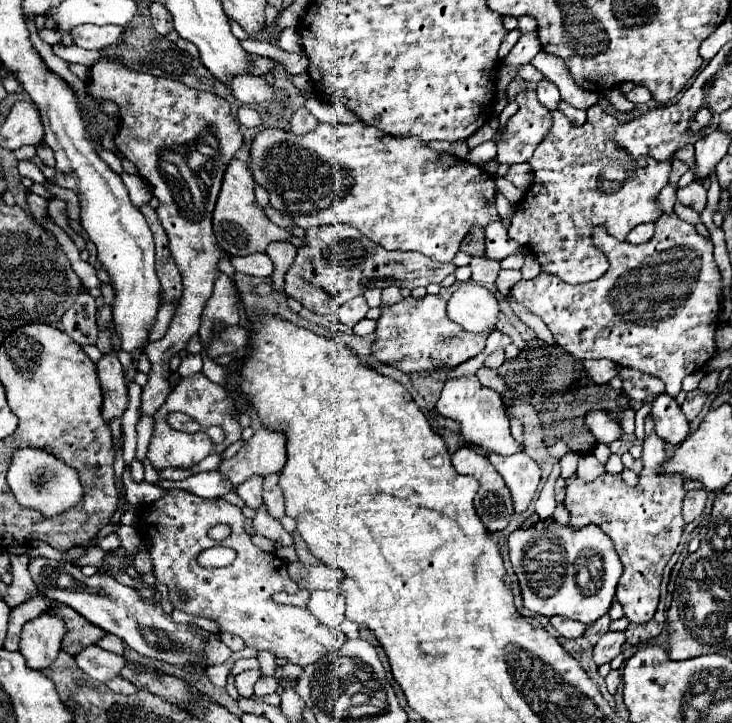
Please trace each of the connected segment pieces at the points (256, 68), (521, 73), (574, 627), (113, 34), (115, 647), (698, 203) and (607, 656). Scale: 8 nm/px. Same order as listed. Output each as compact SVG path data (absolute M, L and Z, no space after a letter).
M253 56L253 68L251 68L251 74L255 74L255 76L265 76L267 72L271 72L271 68L273 68L273 60L269 60L269 58L263 58L263 56Z
M523 64L523 66L519 66L519 68L517 68L517 76L523 78L523 80L531 80L531 82L537 82L539 78L543 78L543 74L537 72L537 68L531 66L531 64Z
M551 616L549 620L551 620L553 628L555 628L561 636L565 636L565 638L579 638L579 636L583 636L585 630L587 630L587 626L585 626L583 622L567 620L567 618L563 618L563 616Z
M77 26L73 30L75 44L81 48L103 48L123 40L123 26Z
M107 634L105 638L101 638L101 640L97 642L97 646L105 648L105 650L109 650L109 652L115 652L115 654L123 654L123 640L115 638L113 634Z
M695 180L689 186L677 190L677 200L681 204L685 204L685 206L691 206L695 212L701 214L703 208L705 208L705 202L707 202L707 190L705 190L705 186L701 182Z
M605 632L599 642L595 644L595 652L593 652L593 660L595 664L603 664L603 662L611 662L623 648L625 644L625 634L623 632Z

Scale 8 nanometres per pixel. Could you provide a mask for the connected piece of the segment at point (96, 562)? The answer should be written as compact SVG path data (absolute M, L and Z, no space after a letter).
M91 546L91 548L85 550L85 554L83 554L81 558L75 560L75 564L77 564L77 566L87 566L87 564L91 564L91 566L97 566L97 568L99 568L99 566L103 564L103 554L105 554L103 550L99 550L97 546Z

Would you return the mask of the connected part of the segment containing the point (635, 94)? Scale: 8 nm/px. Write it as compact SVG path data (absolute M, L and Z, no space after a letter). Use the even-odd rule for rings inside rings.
M635 86L635 88L627 94L627 100L635 102L635 104L643 104L643 102L649 102L649 100L651 100L651 92L649 92L645 86Z

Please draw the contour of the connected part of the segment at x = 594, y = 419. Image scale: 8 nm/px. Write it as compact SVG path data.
M595 410L595 412L589 412L585 416L585 424L587 428L595 434L597 442L605 442L605 444L611 444L615 440L621 438L623 430L619 426L617 420L613 420L605 410Z

